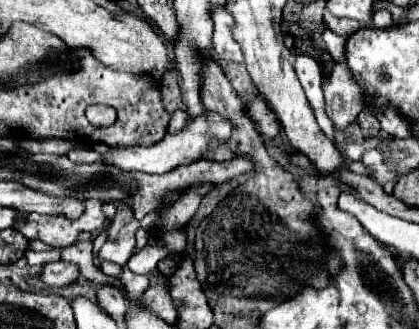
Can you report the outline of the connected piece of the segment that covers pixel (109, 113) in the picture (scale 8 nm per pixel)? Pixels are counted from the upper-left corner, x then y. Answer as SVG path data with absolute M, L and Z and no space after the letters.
M89 106L87 120L93 126L111 126L115 122L115 108L111 106Z

